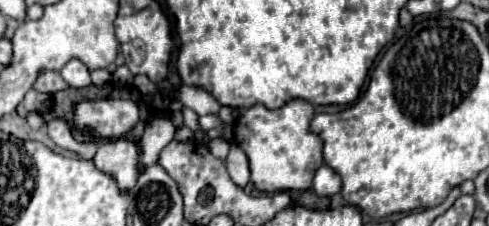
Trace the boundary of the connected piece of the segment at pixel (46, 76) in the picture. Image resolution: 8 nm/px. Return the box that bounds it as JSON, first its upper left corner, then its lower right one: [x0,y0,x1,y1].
[34,71,70,93]

